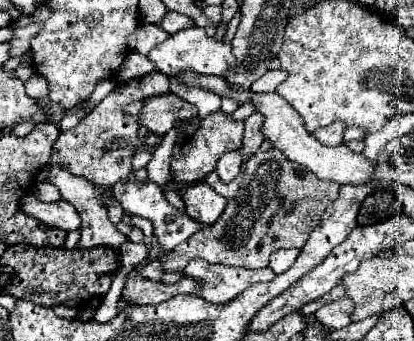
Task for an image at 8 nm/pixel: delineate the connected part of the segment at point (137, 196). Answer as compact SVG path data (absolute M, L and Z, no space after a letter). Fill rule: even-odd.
M120 180L118 184L112 186L114 190L114 198L122 204L122 208L130 214L136 214L136 216L142 216L142 218L148 218L152 224L154 224L154 230L156 230L156 236L160 240L160 250L162 252L168 252L172 250L174 246L178 246L180 242L188 240L194 232L198 232L202 226L198 222L194 222L190 216L178 212L162 194L162 188L158 184L154 184L152 180L146 180L146 182L138 182L138 180Z

